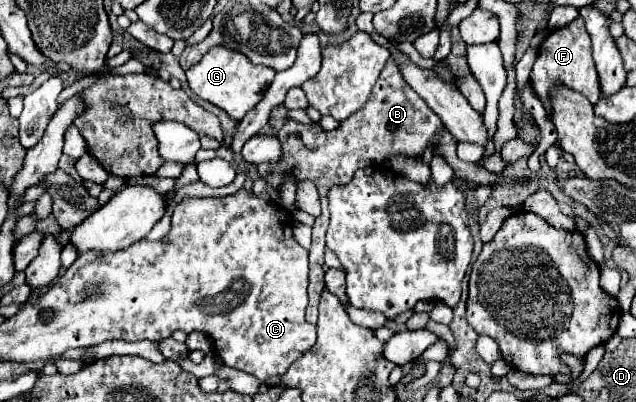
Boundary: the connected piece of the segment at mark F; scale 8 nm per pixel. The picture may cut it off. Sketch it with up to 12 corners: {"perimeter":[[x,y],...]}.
{"perimeter":[[584,20],[554,30],[530,74],[548,117],[550,86],[600,98]]}

